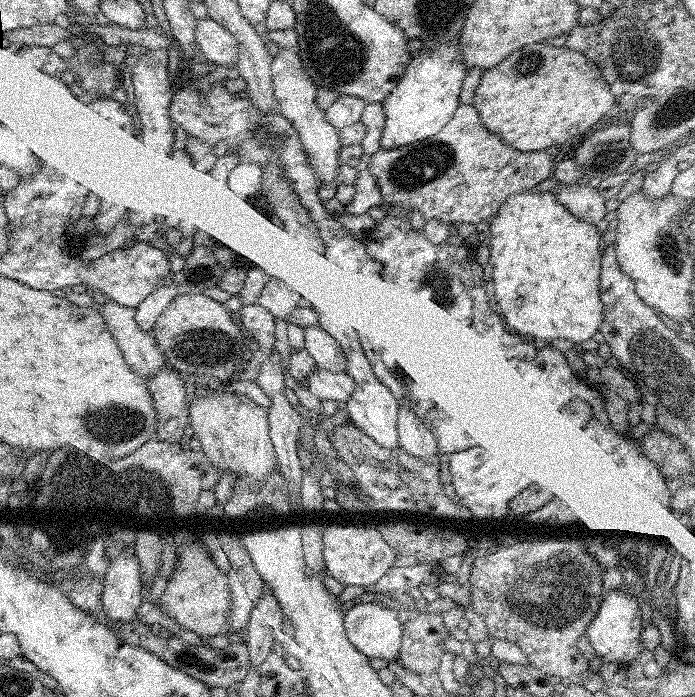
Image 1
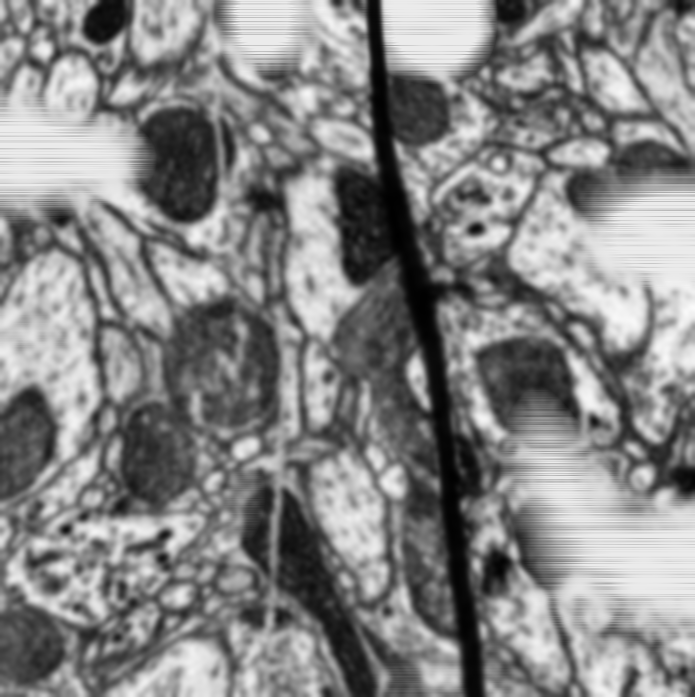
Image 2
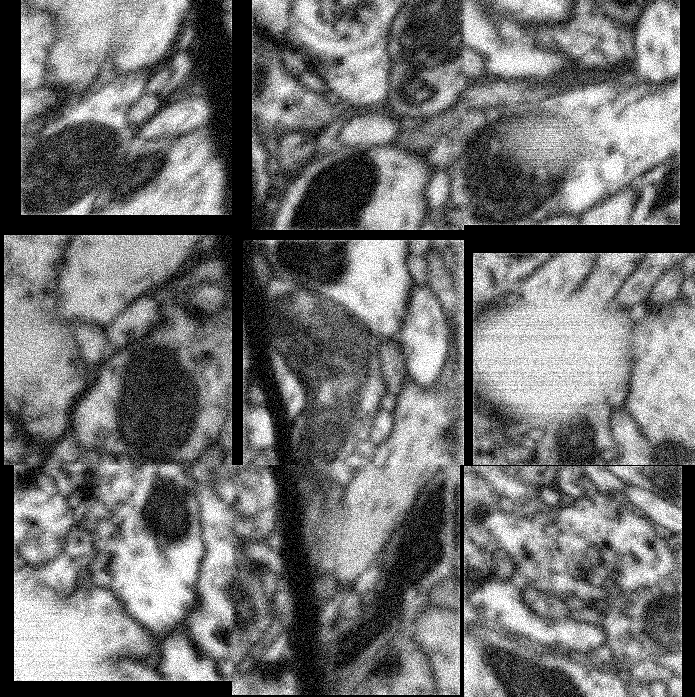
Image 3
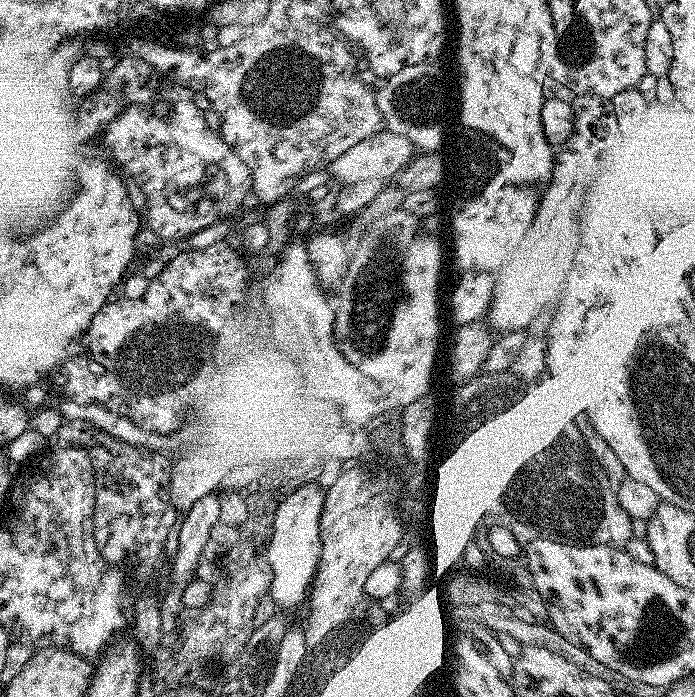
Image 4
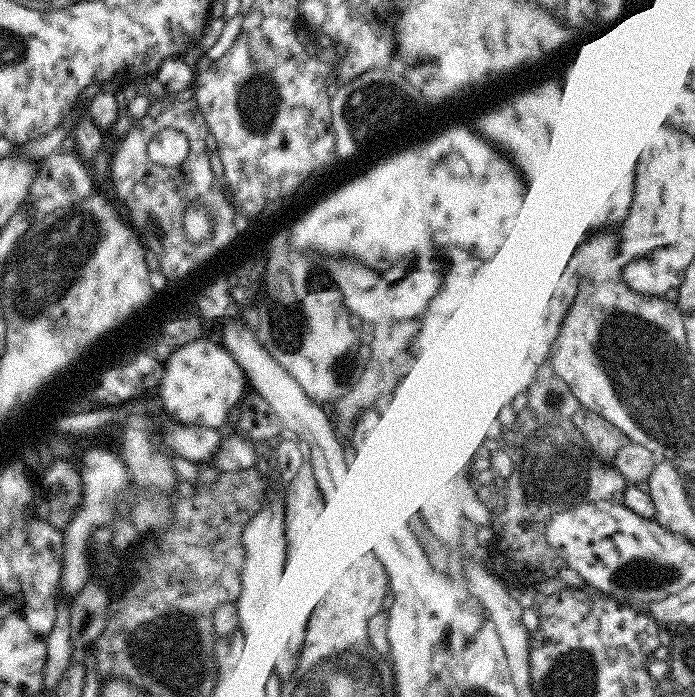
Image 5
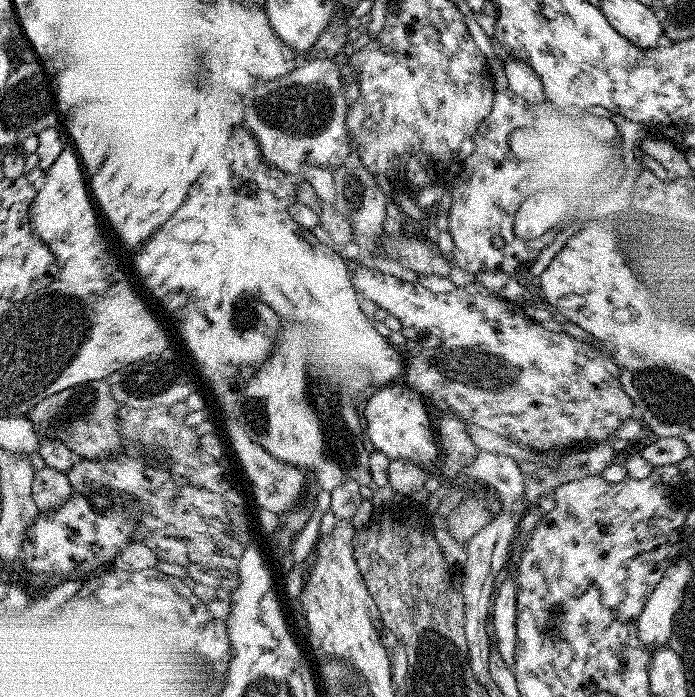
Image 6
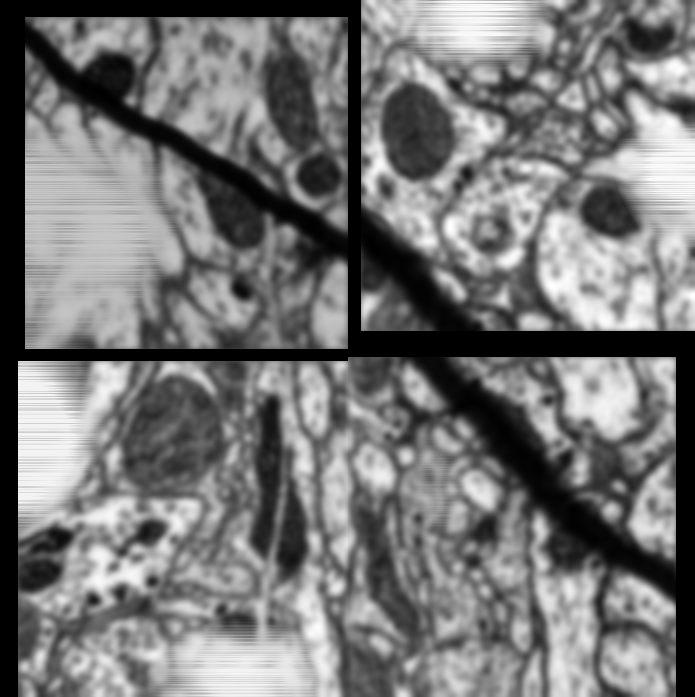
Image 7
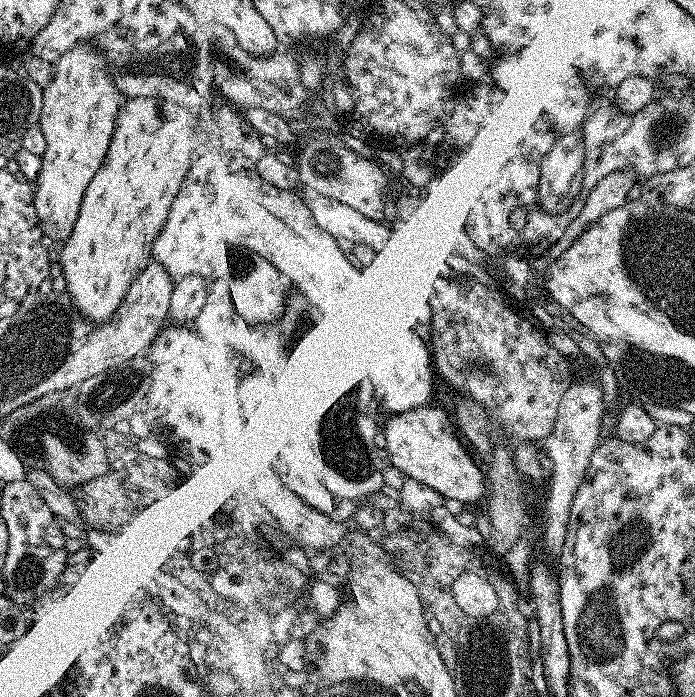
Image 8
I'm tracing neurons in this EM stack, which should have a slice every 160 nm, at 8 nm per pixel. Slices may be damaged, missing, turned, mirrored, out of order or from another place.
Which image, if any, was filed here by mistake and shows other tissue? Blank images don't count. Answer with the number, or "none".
1

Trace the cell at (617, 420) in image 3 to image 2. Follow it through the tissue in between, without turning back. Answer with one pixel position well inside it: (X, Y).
(63, 493)

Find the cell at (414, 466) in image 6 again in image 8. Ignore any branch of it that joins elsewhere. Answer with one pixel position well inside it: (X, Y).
(418, 496)

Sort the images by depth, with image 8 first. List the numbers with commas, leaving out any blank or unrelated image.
8, 6, 5, 4, 7, 2, 3

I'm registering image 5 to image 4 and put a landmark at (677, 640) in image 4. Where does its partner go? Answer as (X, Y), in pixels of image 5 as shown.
(671, 566)

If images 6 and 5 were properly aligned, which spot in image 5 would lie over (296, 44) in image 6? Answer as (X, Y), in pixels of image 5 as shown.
(386, 41)

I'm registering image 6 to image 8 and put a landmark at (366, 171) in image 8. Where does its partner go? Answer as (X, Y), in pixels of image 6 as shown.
(385, 210)

